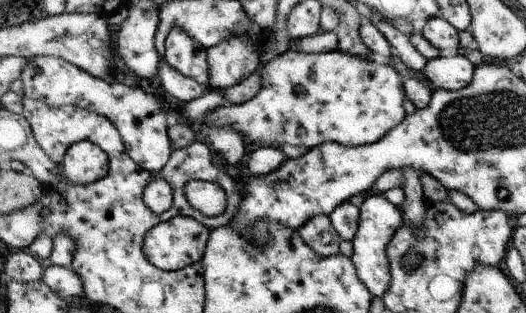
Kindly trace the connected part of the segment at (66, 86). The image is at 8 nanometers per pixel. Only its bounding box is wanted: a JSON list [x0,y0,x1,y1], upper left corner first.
[22,55,173,214]

